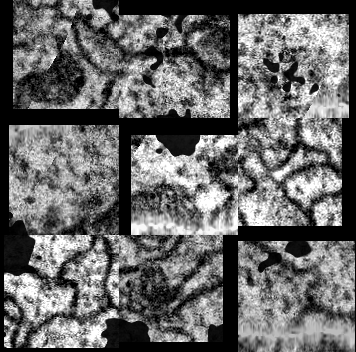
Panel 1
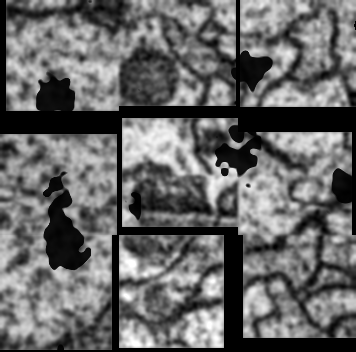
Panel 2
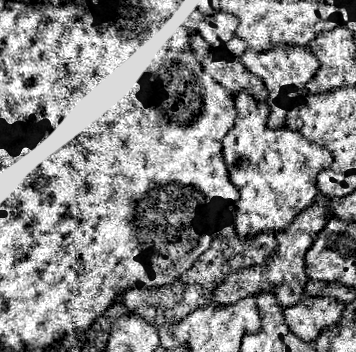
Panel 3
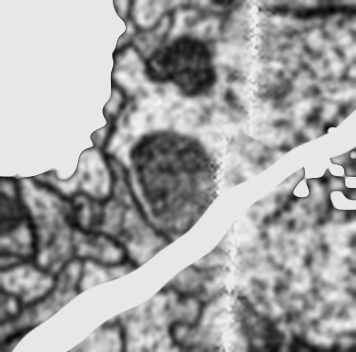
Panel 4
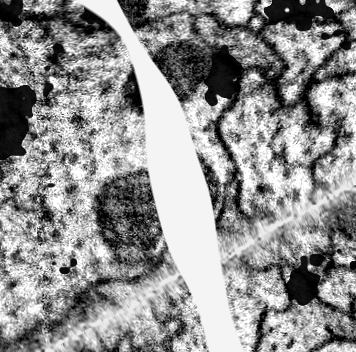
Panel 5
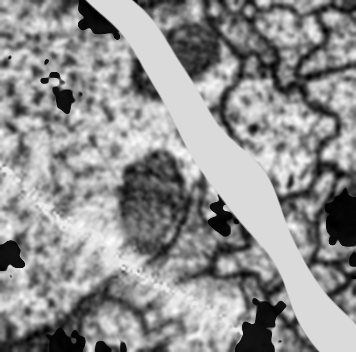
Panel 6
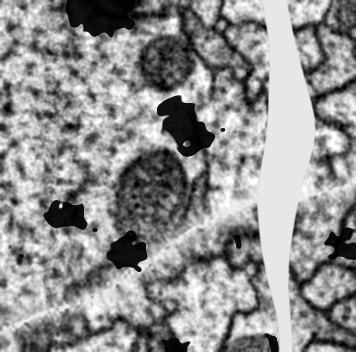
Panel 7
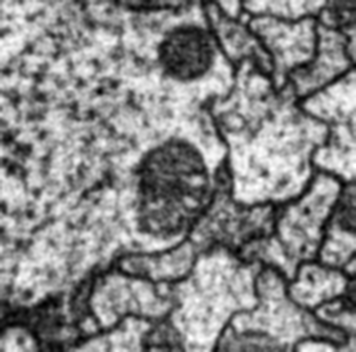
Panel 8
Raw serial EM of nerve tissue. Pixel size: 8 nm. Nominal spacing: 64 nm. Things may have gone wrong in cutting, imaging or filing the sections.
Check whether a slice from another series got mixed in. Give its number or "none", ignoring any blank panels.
none

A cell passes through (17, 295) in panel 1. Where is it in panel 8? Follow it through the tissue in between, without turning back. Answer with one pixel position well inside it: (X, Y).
(293, 45)

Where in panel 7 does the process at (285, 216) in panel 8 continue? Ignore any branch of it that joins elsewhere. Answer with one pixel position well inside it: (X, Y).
(313, 243)

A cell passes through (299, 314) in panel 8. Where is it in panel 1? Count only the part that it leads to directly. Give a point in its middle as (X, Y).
(268, 213)

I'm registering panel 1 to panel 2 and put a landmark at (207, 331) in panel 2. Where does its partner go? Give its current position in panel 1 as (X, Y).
(206, 312)

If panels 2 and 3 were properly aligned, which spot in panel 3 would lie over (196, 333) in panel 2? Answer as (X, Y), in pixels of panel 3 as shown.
(203, 345)

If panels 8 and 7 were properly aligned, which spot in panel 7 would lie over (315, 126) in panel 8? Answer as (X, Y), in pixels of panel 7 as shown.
(335, 130)

